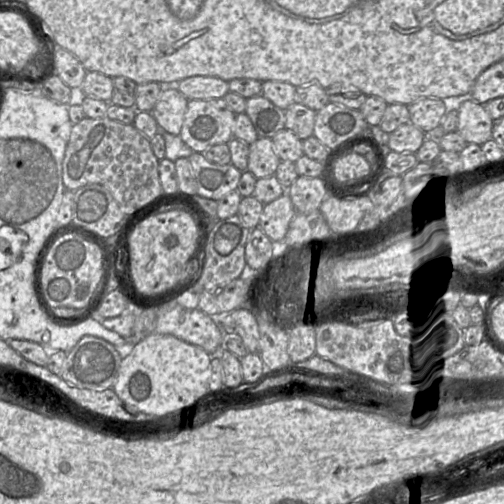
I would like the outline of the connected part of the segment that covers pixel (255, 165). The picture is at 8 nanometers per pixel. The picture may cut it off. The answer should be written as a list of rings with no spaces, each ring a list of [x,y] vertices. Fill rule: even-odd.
[[[259,137],[249,145],[247,171],[256,179],[275,175],[280,161],[271,138]]]

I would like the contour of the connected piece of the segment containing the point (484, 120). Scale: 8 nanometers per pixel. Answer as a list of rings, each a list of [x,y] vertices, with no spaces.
[[[474,99],[462,102],[458,107],[458,132],[468,144],[483,145],[492,139],[493,119]]]

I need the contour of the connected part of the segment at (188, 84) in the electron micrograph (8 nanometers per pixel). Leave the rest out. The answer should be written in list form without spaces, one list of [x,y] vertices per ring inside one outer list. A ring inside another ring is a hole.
[[[193,76],[177,83],[177,89],[188,100],[204,100],[223,98],[229,92],[229,85],[217,77]]]

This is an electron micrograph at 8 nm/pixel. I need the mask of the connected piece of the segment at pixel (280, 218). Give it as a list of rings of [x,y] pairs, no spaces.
[[[287,193],[264,204],[258,227],[275,243],[283,243],[296,209]]]

